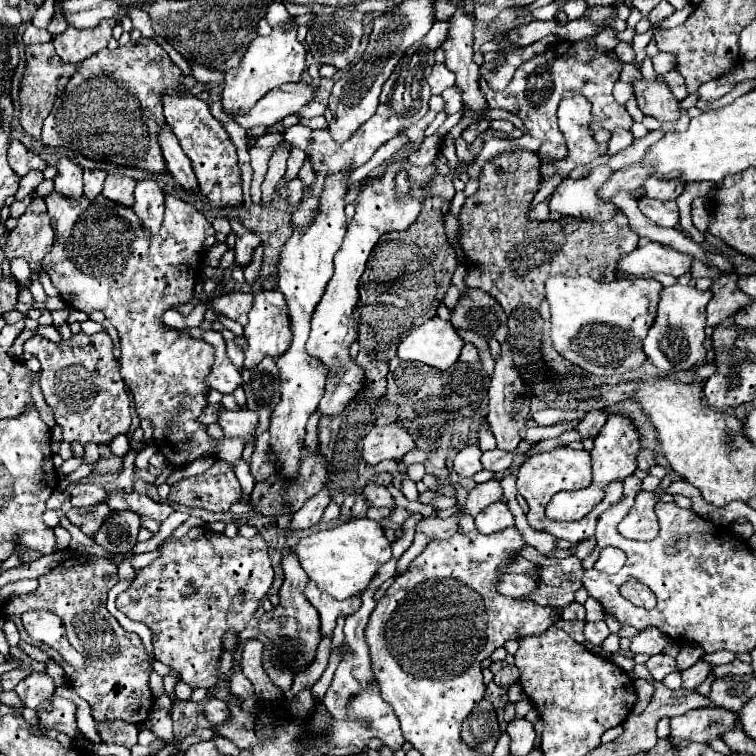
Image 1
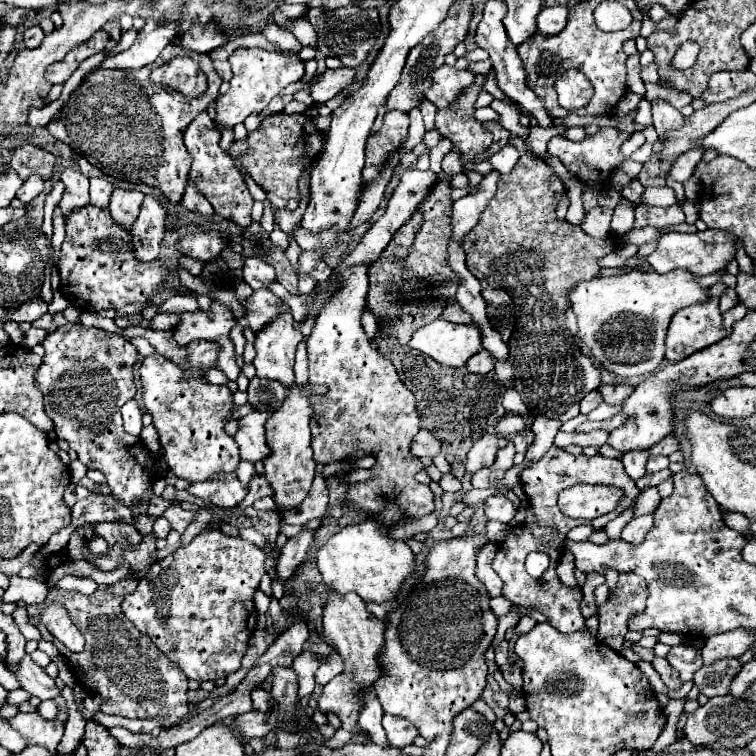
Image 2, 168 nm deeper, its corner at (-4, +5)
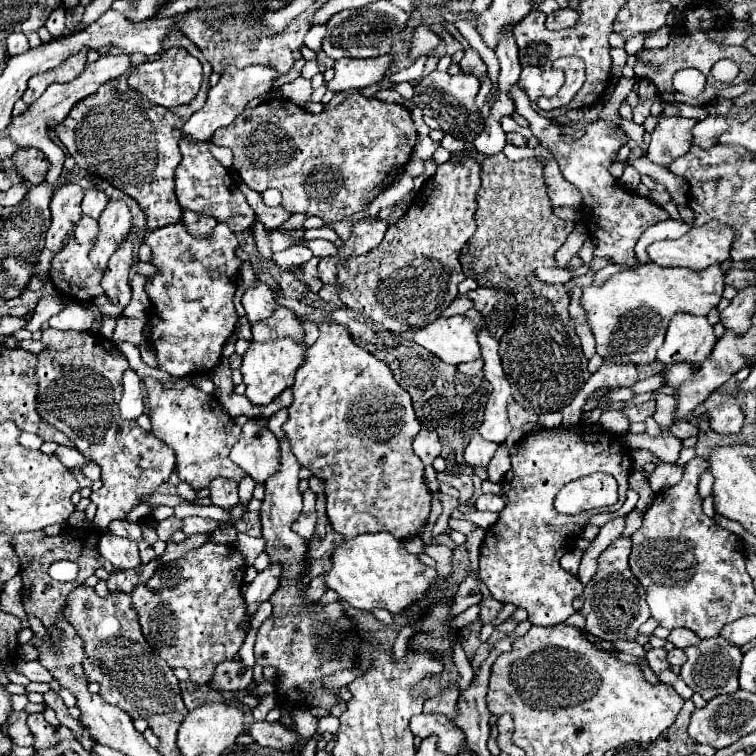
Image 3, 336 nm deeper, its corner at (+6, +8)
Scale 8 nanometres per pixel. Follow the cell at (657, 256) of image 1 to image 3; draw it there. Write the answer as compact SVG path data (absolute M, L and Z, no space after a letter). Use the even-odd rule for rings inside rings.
M710 220L704 226L692 226L684 236L680 236L676 240L652 242L648 246L648 256L658 266L686 266L692 270L704 270L708 266L722 264L724 260L728 260L732 242L734 242L734 232L718 220Z

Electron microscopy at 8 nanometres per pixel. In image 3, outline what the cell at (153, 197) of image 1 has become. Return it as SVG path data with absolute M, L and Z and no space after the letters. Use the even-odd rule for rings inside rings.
M126 236L124 242L118 246L118 250L112 254L102 278L102 288L106 296L110 298L110 302L118 304L120 308L126 308L132 298L128 282L130 282L130 270L134 260L136 260L134 242L130 236Z

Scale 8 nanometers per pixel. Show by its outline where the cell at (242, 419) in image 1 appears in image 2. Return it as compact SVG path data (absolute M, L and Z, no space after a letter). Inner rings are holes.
M252 411L250 415L240 419L240 429L236 433L236 443L240 447L240 457L250 463L264 461L268 457L268 443L266 443L266 425L268 413Z

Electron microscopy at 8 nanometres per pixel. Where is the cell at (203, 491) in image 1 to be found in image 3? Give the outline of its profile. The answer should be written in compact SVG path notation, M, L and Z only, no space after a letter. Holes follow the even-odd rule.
M216 478L208 484L210 490L210 500L212 504L228 510L234 504L238 504L238 490L236 490L236 482L234 480L226 480L226 478Z

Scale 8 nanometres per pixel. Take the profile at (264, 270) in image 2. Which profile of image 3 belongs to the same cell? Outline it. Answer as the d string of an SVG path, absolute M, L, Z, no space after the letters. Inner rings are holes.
M258 278L242 296L242 306L244 306L246 314L248 314L250 324L270 316L270 312L274 310L274 304L276 302L274 302L274 294L272 294L270 286L262 284Z

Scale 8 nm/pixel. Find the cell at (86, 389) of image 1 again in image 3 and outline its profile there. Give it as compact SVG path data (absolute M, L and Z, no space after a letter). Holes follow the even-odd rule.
M54 328L44 330L40 340L46 344L46 350L36 356L36 410L44 422L62 430L82 456L90 458L102 468L104 486L90 494L90 502L94 502L98 508L94 528L104 530L112 520L126 518L142 496L154 494L154 490L168 480L174 470L174 452L170 452L152 432L142 432L132 420L120 418L118 400L122 396L122 374L128 368L128 360L118 352L112 340L98 332L58 332Z

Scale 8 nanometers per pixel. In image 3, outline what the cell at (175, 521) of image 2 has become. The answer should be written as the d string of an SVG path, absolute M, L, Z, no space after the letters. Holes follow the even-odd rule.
M188 516L182 520L182 532L184 534L194 534L194 532L214 532L218 528L218 522L210 518L198 518L198 516Z

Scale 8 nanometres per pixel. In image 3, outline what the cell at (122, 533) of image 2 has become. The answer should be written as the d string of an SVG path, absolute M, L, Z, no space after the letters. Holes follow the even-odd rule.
M102 532L102 536L98 538L98 552L118 570L136 568L138 564L142 564L138 556L138 544L134 540L120 538L110 532Z

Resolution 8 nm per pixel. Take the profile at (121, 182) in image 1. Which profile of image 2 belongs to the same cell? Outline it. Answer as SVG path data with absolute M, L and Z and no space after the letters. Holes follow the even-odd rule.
M114 189L110 199L110 213L114 223L118 223L122 229L130 229L136 221L136 215L140 211L144 195L140 191L126 191L126 189Z

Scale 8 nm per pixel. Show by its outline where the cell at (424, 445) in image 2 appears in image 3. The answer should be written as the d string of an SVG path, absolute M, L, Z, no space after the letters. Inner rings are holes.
M420 430L418 436L414 438L412 442L412 448L414 452L418 454L418 458L428 466L432 464L432 460L440 454L442 446L440 446L440 440L438 440L438 434L434 430Z

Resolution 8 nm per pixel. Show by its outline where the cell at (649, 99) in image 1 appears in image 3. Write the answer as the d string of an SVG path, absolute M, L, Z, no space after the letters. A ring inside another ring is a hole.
M662 116L662 120L658 120L656 128L652 130L652 140L646 156L654 164L668 166L672 160L690 150L690 128L694 124L696 120L688 118L676 120L670 116Z

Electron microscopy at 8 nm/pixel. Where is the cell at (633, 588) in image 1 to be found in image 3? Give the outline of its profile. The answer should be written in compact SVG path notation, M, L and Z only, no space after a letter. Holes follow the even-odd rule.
M630 536L616 538L600 556L598 556L598 572L592 582L584 588L584 606L580 614L586 618L586 630L600 640L632 640L638 636L638 628L642 622L650 618L650 610L646 604L644 588L638 578L630 572L628 554L632 548ZM618 576L618 578L612 578Z

